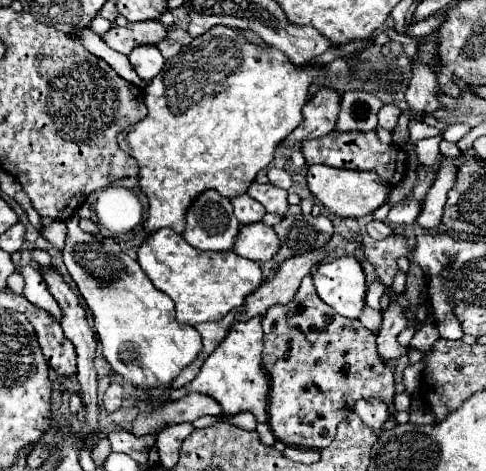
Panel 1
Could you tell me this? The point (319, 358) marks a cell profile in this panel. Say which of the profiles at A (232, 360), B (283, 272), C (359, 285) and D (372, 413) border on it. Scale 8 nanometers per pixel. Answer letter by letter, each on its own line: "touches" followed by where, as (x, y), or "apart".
A: touches (264, 370)
B: touches (293, 297)
C: touches (328, 304)
D: touches (375, 398)

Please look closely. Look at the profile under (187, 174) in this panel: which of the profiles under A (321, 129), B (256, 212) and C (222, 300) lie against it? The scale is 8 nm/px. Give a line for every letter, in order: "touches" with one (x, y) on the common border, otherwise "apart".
A: touches (300, 122)
B: touches (239, 195)
C: touches (166, 227)

